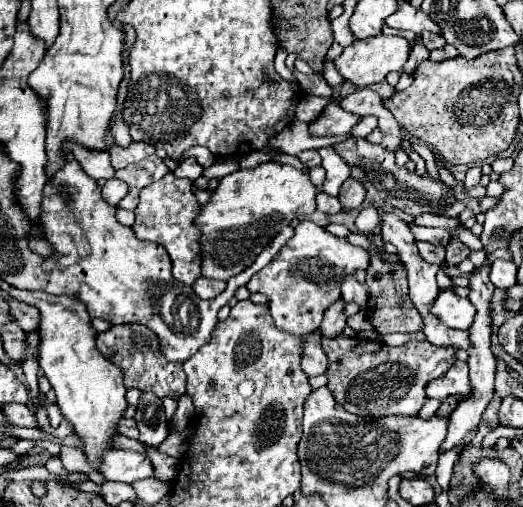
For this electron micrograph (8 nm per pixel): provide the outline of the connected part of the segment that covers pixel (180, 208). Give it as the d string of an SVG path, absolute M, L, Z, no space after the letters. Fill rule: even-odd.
M169 171L155 185L141 189L139 207L135 209L137 221L133 225L135 237L141 241L163 245L173 261L173 277L185 285L193 285L201 277L201 247L199 247L199 229L195 227L195 215L201 211L197 203L191 181L175 179Z

